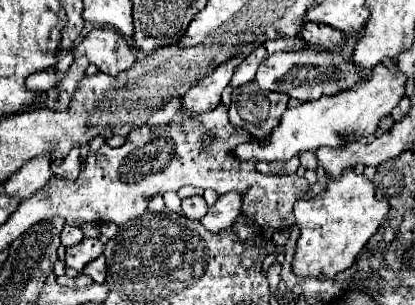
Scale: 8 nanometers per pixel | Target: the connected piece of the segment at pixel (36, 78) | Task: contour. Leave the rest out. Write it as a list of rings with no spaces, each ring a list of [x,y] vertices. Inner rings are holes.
[[[66,54],[66,56],[60,58],[60,62],[58,62],[54,68],[42,70],[42,72],[38,72],[38,74],[28,76],[28,78],[26,78],[26,88],[32,90],[32,92],[40,92],[40,94],[46,92],[46,90],[50,90],[50,88],[56,86],[58,82],[62,82],[62,78],[66,76],[72,60],[74,60],[74,58],[72,58],[70,54]]]

